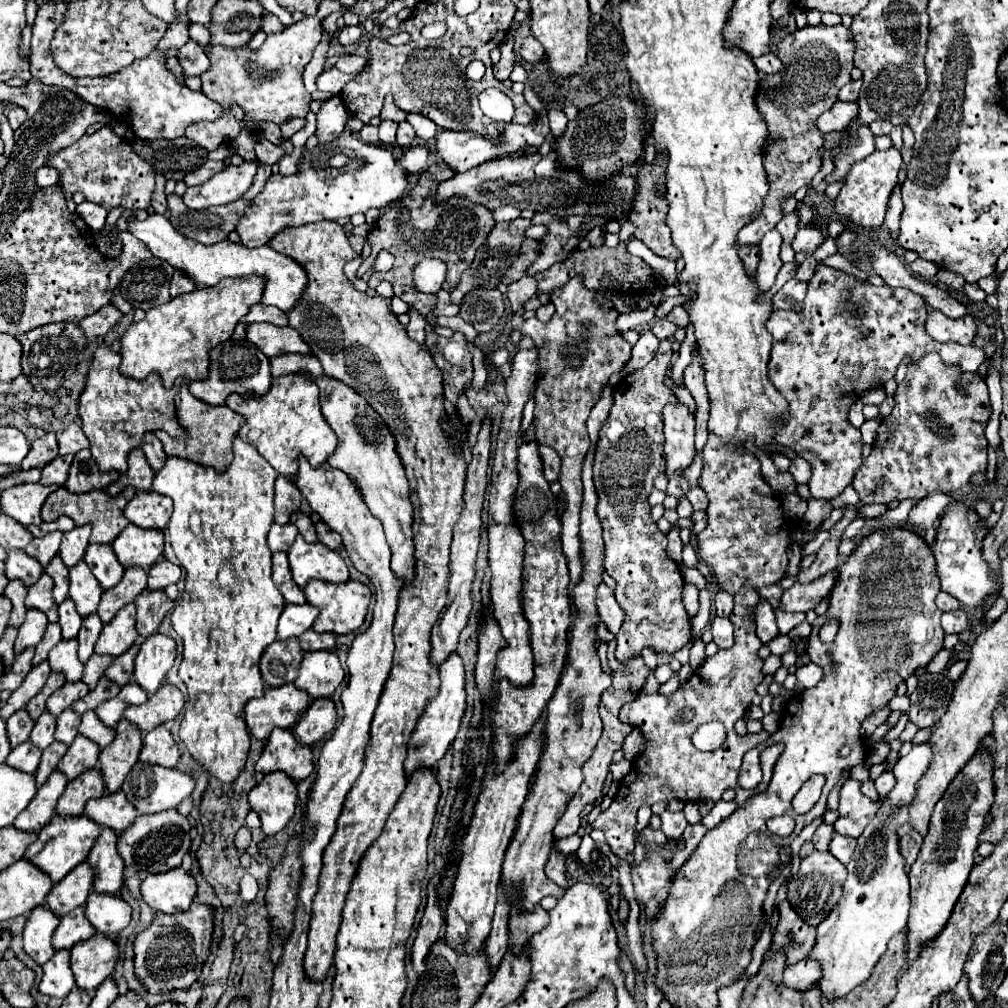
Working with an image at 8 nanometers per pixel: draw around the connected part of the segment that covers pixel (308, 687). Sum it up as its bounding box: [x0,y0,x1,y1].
[294,650,344,698]

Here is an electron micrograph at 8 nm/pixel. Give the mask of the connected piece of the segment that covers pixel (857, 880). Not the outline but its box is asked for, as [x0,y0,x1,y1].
[808,742,932,998]

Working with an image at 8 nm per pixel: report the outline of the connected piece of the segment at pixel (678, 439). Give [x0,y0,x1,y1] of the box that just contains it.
[664,404,696,496]

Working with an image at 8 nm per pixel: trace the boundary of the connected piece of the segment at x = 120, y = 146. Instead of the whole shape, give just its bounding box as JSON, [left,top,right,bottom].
[46,126,154,212]

